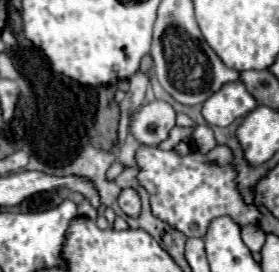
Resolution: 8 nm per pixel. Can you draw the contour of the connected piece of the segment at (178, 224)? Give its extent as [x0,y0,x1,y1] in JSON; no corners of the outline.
[136,145,260,237]

